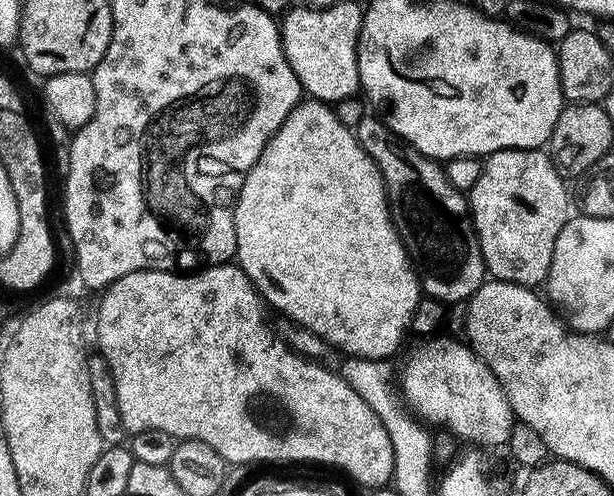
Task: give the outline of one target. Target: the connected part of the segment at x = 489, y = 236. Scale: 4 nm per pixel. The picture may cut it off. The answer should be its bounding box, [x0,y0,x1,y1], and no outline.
[468,151,572,290]

